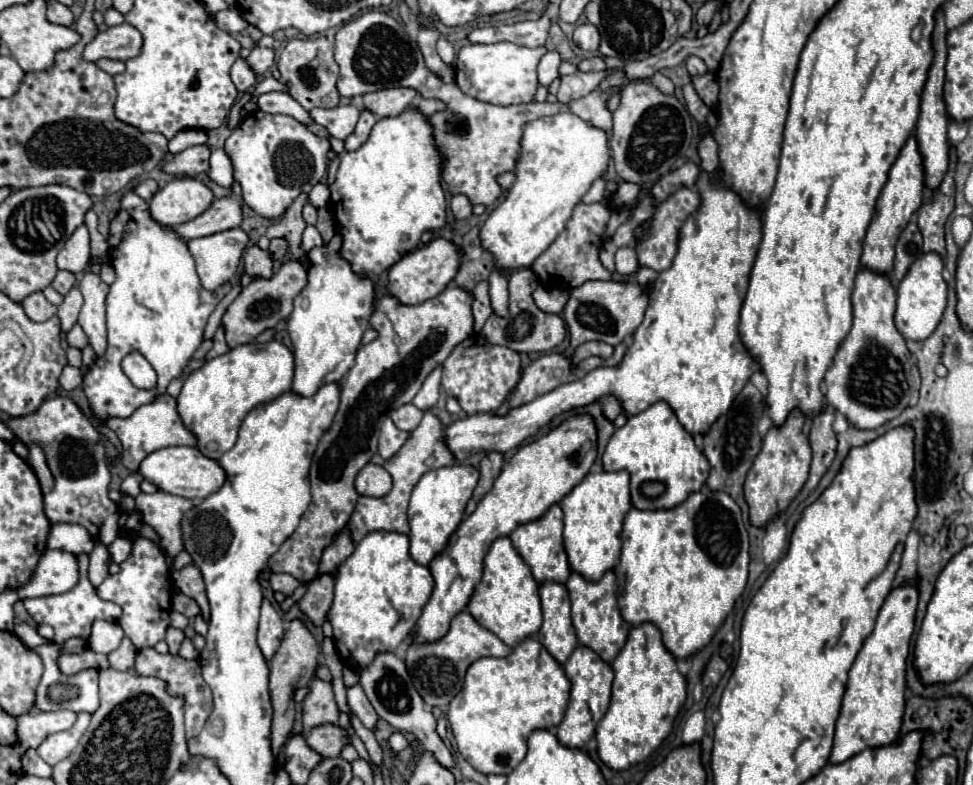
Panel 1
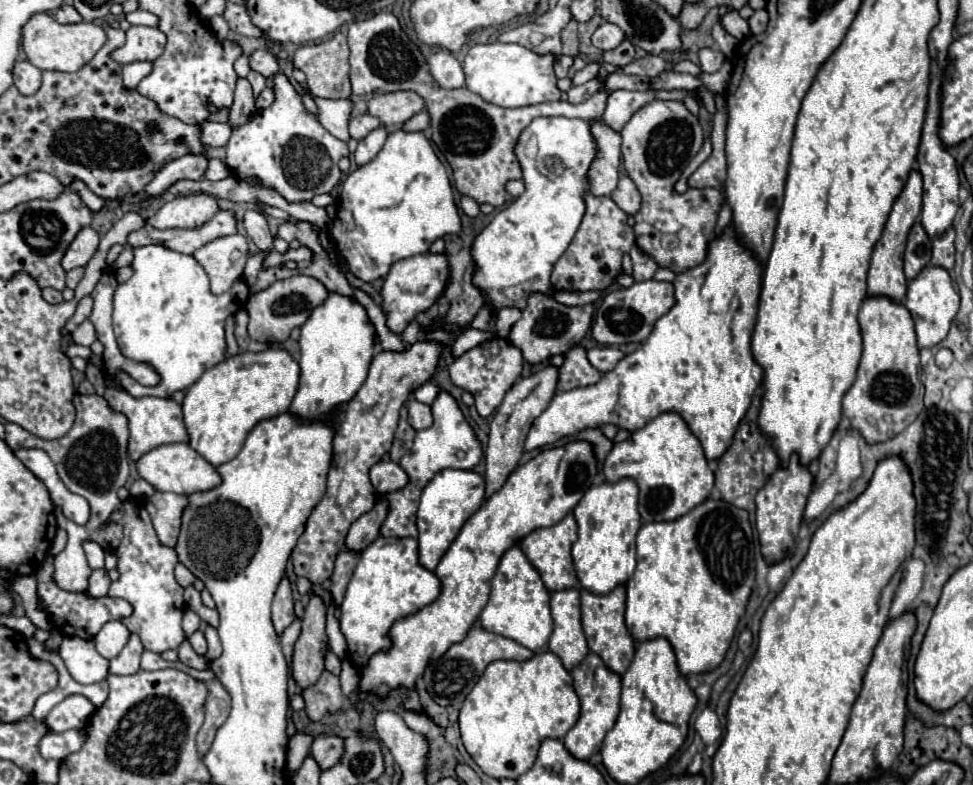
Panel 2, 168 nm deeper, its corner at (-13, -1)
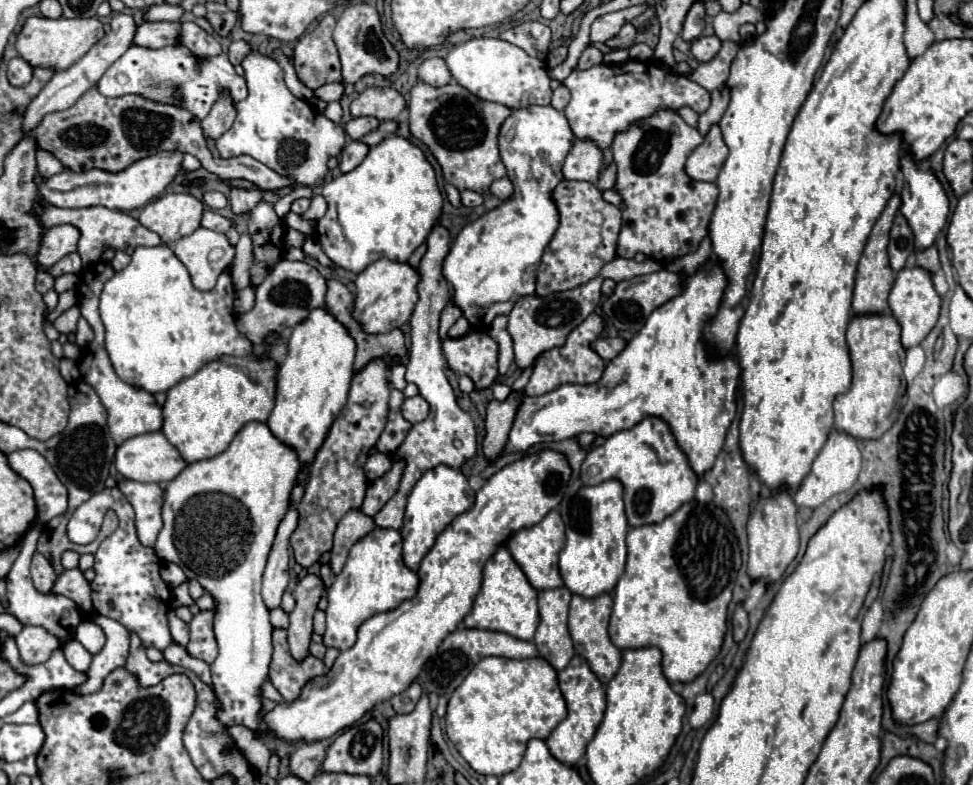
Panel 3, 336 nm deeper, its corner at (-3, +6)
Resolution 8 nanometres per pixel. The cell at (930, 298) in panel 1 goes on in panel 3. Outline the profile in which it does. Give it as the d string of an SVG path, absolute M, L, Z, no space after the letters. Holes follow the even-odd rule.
M920 267L902 269L896 275L894 287L892 287L890 297L888 297L888 305L890 305L890 311L892 311L894 319L898 321L900 329L902 329L902 345L904 345L904 349L920 345L920 341L936 325L938 313L940 313L940 297L936 293L934 285L932 285L930 273L924 273L924 269L920 269Z

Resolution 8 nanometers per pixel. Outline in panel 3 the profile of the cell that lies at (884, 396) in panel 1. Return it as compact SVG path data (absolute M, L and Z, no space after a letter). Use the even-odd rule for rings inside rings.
M892 315L852 317L848 325L848 351L852 361L852 387L834 401L834 427L854 439L882 437L896 421L896 397L906 349L900 343L900 325Z

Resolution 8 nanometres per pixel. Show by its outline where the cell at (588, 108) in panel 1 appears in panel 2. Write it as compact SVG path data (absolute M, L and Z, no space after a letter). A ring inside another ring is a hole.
M590 122L592 136L596 138L598 158L594 160L588 178L590 178L590 192L594 196L610 196L618 184L618 166L620 166L620 132L612 130L604 122Z

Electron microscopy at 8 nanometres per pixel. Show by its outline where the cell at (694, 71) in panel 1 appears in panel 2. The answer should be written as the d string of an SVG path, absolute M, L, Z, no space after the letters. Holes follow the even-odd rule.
M704 48L704 50L698 52L698 56L700 56L700 68L702 68L702 72L708 72L708 74L720 70L720 66L724 64L724 54L720 50Z

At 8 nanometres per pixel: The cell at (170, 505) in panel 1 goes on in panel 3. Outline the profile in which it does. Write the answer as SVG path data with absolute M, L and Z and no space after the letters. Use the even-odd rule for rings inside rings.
M122 479L118 481L118 489L134 507L136 513L134 525L138 541L146 547L152 547L156 543L162 525L160 517L160 501L164 497L162 487L158 483L140 483L140 481Z

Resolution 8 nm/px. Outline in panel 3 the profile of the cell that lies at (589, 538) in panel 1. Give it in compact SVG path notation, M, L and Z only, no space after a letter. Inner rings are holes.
M616 479L604 481L594 487L582 487L574 497L566 497L560 503L560 515L566 523L566 547L560 553L560 575L570 593L580 597L598 597L600 593L612 593L616 581L624 573L626 563L626 533L628 521L624 515L622 485Z

